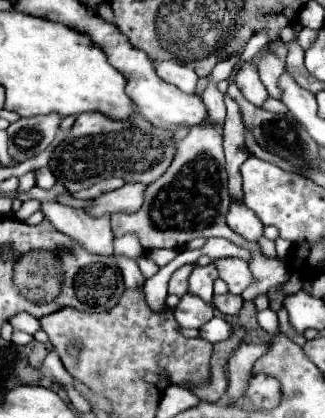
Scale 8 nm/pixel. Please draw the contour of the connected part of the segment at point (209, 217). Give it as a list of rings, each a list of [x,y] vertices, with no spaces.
[[[216,84],[210,86],[202,94],[202,102],[206,104],[206,112],[210,116],[210,124],[198,124],[190,134],[178,142],[174,162],[166,170],[166,174],[154,184],[146,186],[144,204],[134,214],[112,214],[112,232],[116,238],[124,234],[136,234],[144,250],[152,248],[182,248],[194,238],[209,239],[212,236],[228,238],[239,247],[250,250],[252,258],[248,266],[256,278],[256,284],[244,290],[244,300],[254,300],[258,294],[266,294],[272,286],[278,286],[288,280],[290,272],[282,260],[270,260],[260,254],[260,246],[256,242],[248,242],[236,232],[232,232],[226,224],[226,212],[230,206],[230,196],[226,190],[226,170],[224,170],[224,152],[222,152],[222,132],[226,106],[224,96],[218,92]]]

